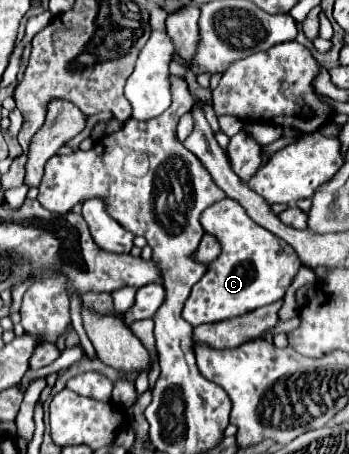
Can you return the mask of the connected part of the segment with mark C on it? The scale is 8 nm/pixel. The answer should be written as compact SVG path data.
M230 197L214 203L202 213L202 227L206 233L218 237L222 253L208 265L206 273L192 287L192 293L186 299L182 317L192 327L250 313L286 295L300 269L300 257L286 241L254 223L248 213L242 211L240 203Z

